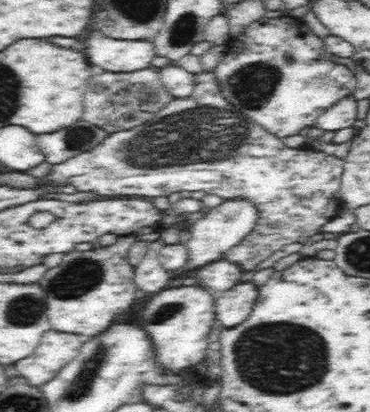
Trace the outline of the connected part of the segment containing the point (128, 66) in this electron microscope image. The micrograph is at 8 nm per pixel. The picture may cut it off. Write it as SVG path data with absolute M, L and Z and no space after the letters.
M92 31L84 45L87 62L104 72L133 72L148 68L156 57L151 40L116 41L100 31Z

